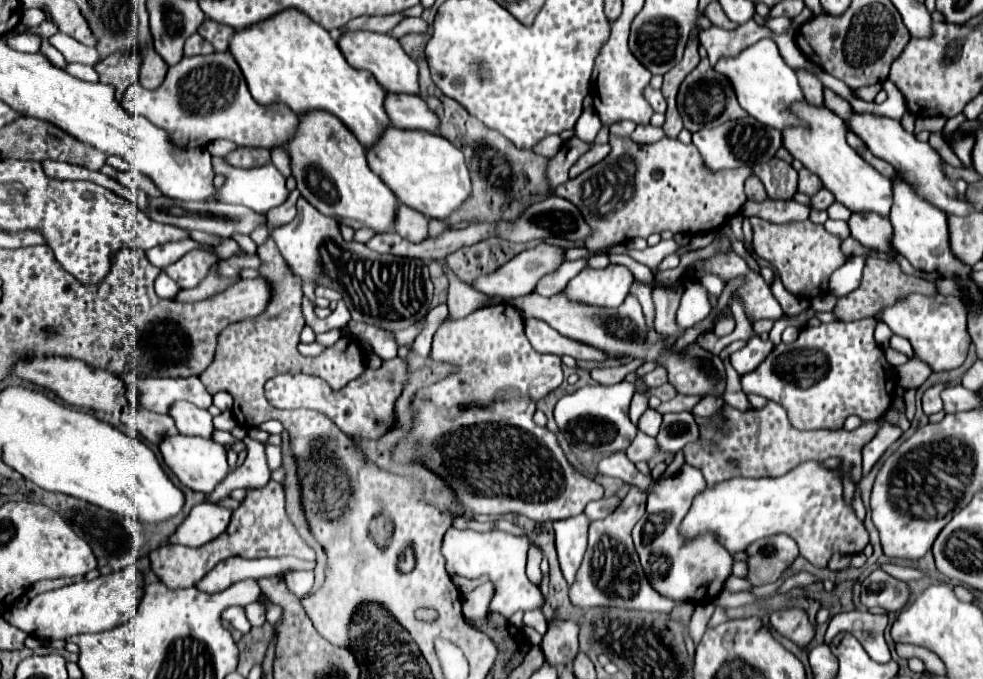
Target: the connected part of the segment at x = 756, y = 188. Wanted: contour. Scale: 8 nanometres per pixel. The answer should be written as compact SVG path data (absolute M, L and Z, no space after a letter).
M752 174L752 176L748 176L748 180L746 180L744 188L746 188L748 200L756 200L756 202L766 200L766 190L764 190L764 184L758 180L758 176L754 176L754 174Z

